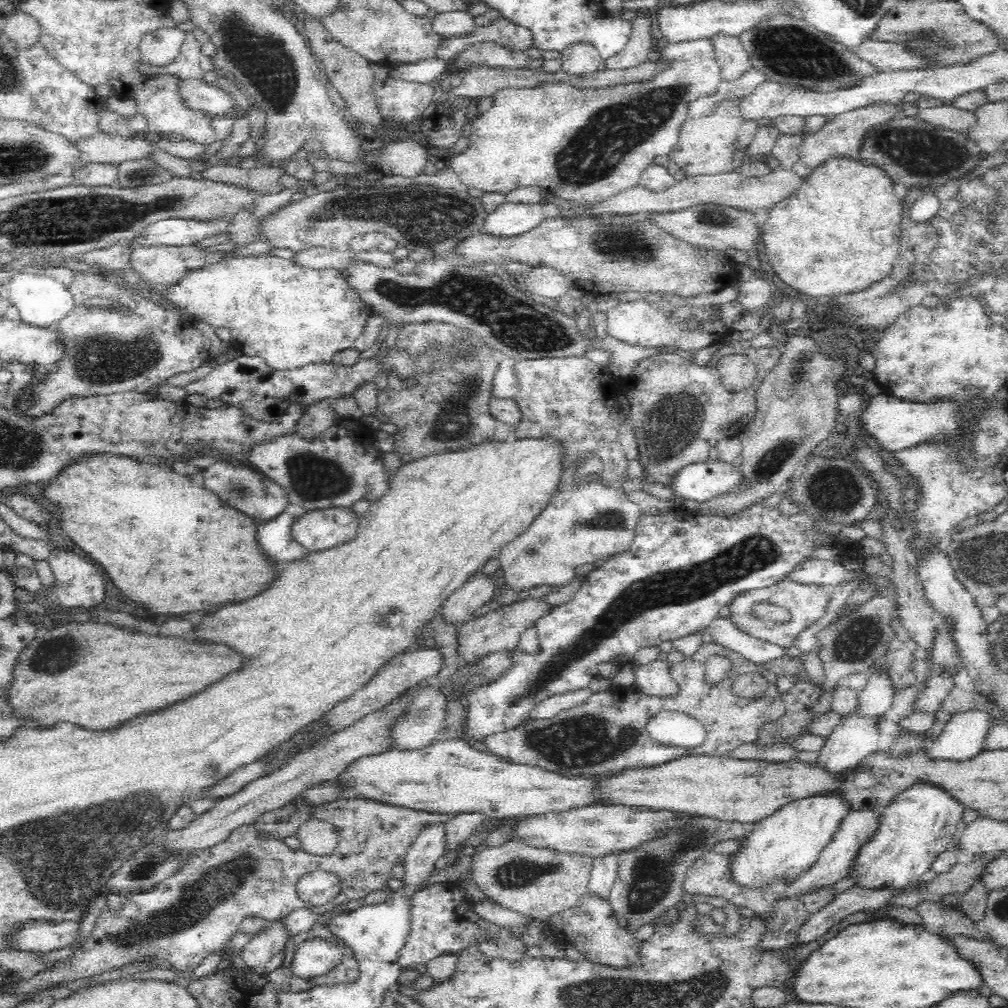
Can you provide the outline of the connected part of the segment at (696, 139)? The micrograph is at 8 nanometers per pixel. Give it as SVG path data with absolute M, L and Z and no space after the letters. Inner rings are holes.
M727 95L713 105L709 114L685 120L676 147L668 154L685 175L718 175L741 170L743 157L759 128L757 120L744 117L740 111L744 98L746 95Z

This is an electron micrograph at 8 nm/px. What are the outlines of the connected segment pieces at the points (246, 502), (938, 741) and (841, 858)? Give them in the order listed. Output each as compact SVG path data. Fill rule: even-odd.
M220 461L206 468L204 472L204 486L214 490L224 502L230 506L244 510L244 514L252 516L258 522L266 522L278 516L288 506L288 499L284 489L268 477L258 473L244 464L232 461Z
M976 687L976 691L976 696L980 696L984 702L976 704L968 712L960 710L960 712L950 714L950 718L940 728L940 732L923 749L924 756L928 757L928 761L968 762L987 749L987 736L994 728L995 719L986 710L992 710L992 706L998 705L998 695L994 693L994 690L982 691L979 690L979 687Z
M851 808L850 812L842 819L838 830L832 835L831 841L824 847L817 861L810 867L808 876L794 881L785 890L784 897L799 894L801 891L816 890L816 888L834 884L840 879L852 875L861 848L867 842L870 842L870 839L876 834L878 828L880 828L879 812L880 808Z

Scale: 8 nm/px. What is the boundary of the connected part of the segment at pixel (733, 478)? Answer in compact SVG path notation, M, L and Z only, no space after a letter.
M708 459L680 467L665 485L680 500L704 502L730 490L736 482L740 482L740 473L735 467L718 459Z

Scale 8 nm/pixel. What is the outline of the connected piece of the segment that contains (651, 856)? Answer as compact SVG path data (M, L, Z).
M678 813L672 822L654 826L648 838L636 846L616 853L617 878L610 888L609 899L615 916L626 918L633 931L643 924L657 921L660 914L682 901L684 880L688 870L705 851L724 840L744 841L755 829L756 822L738 822L708 815Z

